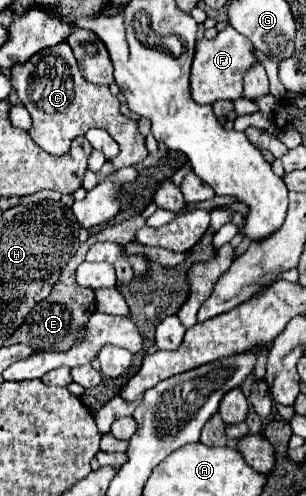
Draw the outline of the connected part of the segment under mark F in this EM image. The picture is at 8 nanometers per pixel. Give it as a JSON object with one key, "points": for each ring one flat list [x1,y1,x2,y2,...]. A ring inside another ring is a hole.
{"points":[[231,25,223,29,215,39,201,39,195,47,193,67,191,67,191,99,201,105,213,105,215,101,229,99,235,101,243,97,243,73,247,67,257,63,253,57,253,45,247,37,235,31]]}

